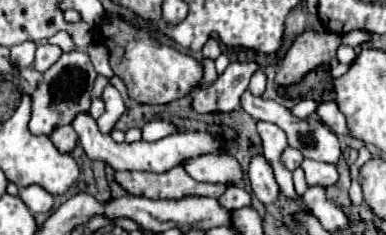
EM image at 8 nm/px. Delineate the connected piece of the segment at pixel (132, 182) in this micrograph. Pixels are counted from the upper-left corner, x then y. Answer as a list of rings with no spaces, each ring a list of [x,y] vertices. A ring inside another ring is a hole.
[[[184,168],[172,172],[114,172],[114,180],[128,192],[146,198],[184,198],[184,196],[214,196],[220,198],[226,190],[224,184],[200,184],[188,176]]]

